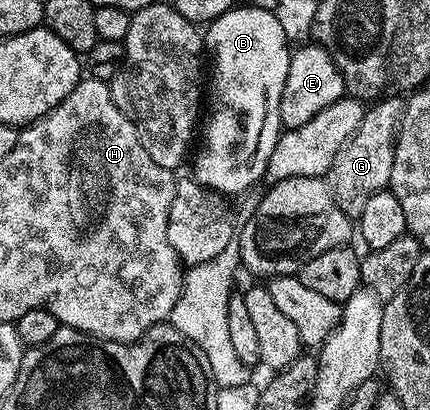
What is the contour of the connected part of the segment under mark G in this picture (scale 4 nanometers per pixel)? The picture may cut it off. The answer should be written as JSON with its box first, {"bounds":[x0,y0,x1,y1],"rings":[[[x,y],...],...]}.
{"bounds":[327,97,403,217],"rings":[[[385,97],[374,102],[368,108],[355,133],[339,149],[335,161],[331,165],[327,182],[329,192],[333,195],[335,205],[343,209],[343,213],[350,217],[359,217],[367,201],[375,197],[375,193],[386,190],[389,187],[391,177],[391,165],[393,164],[393,144],[397,138],[399,116],[403,107],[393,97]]]}

